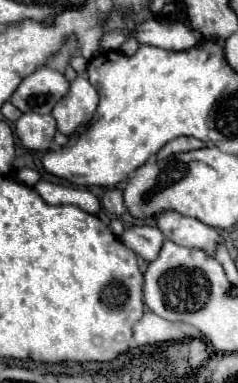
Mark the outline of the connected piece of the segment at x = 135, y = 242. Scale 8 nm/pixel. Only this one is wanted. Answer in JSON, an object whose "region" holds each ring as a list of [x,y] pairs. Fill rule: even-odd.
{"region":[[[133,225],[125,229],[121,235],[121,241],[139,257],[143,257],[147,263],[155,261],[159,255],[159,249],[165,243],[165,235],[151,225]]]}

